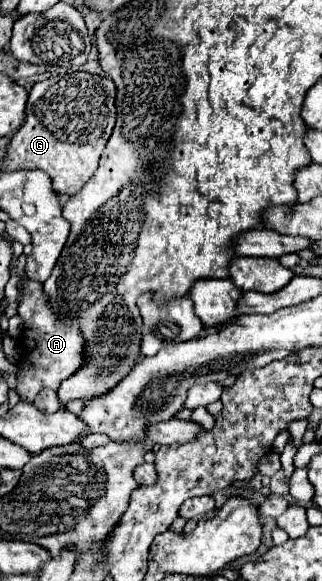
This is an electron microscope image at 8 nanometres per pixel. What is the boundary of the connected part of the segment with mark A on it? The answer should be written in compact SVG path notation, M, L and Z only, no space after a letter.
M19 280L17 290L21 292L19 316L23 320L23 338L29 338L27 356L21 362L21 372L17 376L17 394L23 400L35 400L41 388L57 390L63 380L67 380L79 366L85 362L85 338L81 336L79 324L63 324L55 320L53 308L49 304L47 294L43 292L43 284L35 280Z

